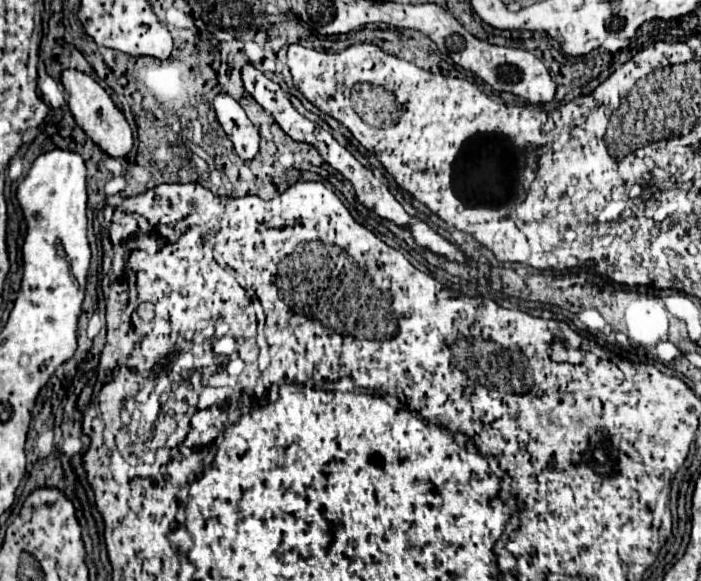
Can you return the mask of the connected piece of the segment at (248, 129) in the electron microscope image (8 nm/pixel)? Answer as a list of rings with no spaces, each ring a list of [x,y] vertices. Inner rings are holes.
[[[218,94],[214,98],[214,110],[218,116],[218,122],[222,124],[224,132],[234,144],[234,150],[240,158],[252,160],[258,154],[258,130],[252,126],[250,118],[246,116],[244,108],[228,94]]]

